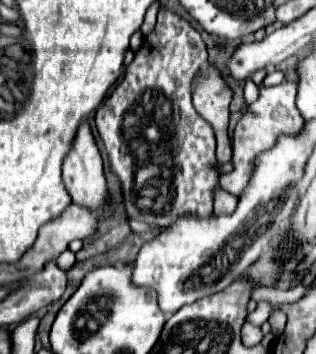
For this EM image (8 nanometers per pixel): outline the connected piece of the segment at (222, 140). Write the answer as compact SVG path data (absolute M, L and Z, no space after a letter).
M211 66L203 68L193 84L193 106L199 112L199 116L203 116L215 130L219 164L231 162L231 144L227 136L229 102L231 90L223 82L221 74Z

